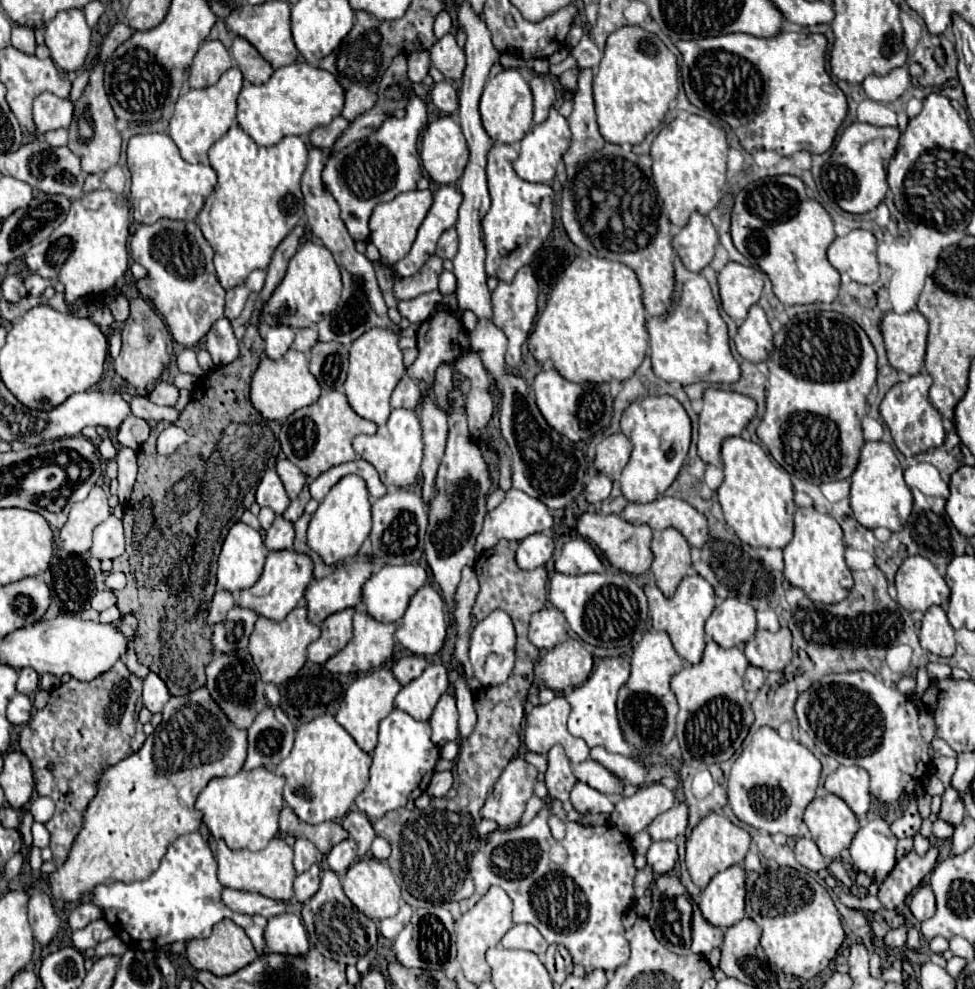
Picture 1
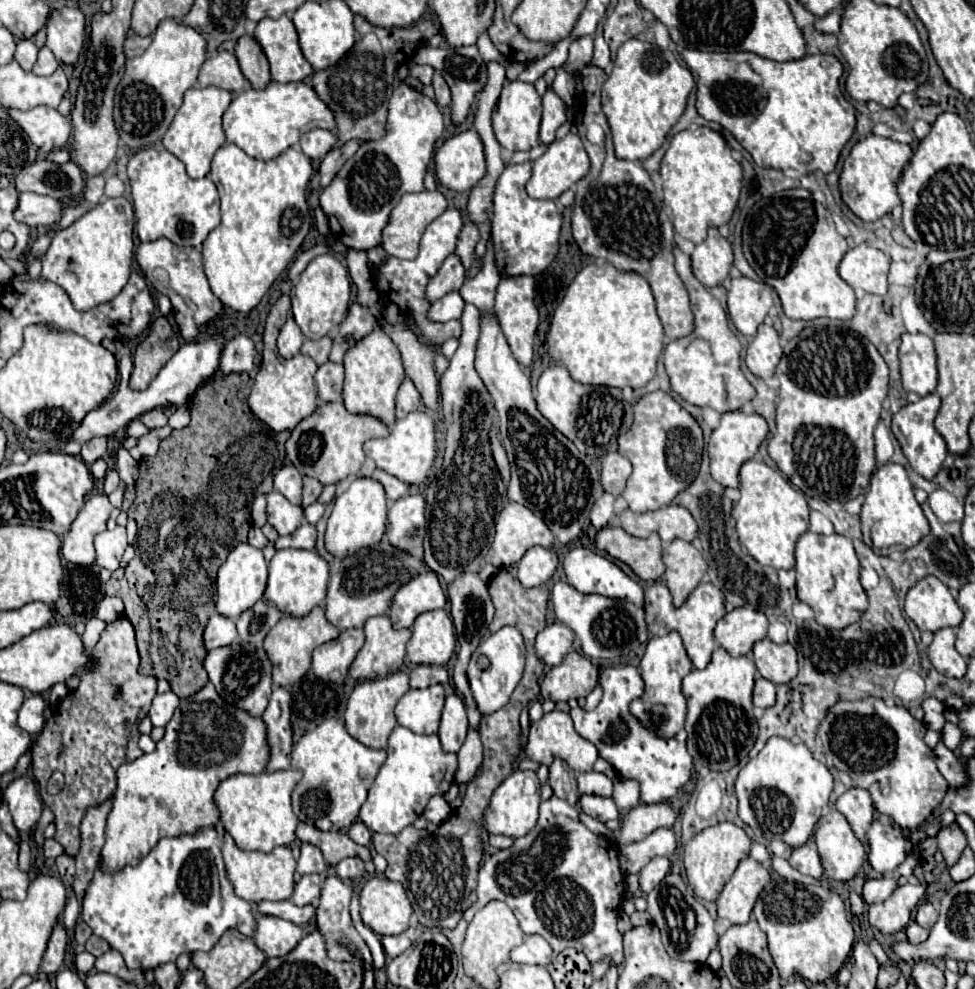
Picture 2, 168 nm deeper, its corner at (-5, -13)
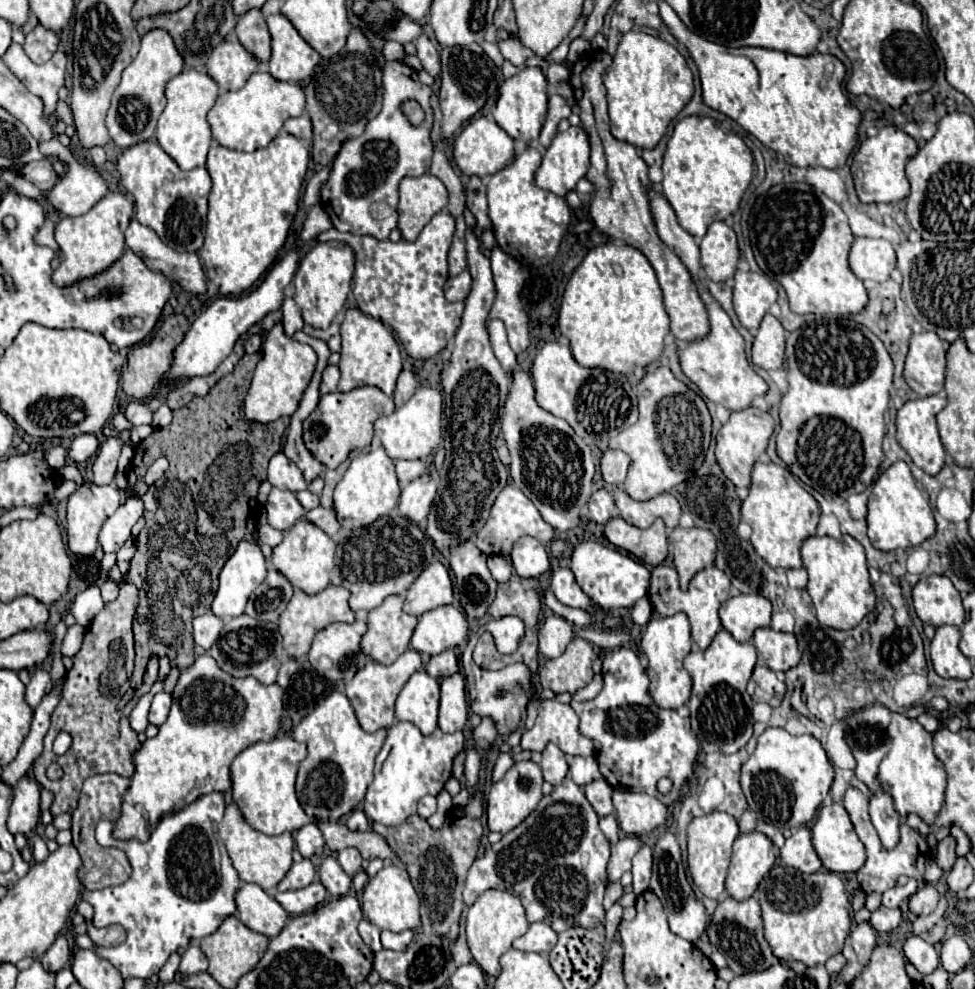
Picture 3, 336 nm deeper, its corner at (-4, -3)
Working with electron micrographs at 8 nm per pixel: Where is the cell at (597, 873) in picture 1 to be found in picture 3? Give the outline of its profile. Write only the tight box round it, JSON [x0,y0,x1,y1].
[463,776,609,934]

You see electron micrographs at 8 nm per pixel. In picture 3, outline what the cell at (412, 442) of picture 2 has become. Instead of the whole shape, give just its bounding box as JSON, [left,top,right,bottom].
[375,386,443,460]

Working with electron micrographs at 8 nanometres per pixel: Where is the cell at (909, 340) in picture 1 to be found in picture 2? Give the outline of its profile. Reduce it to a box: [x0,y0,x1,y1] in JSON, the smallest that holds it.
[898,334,936,396]

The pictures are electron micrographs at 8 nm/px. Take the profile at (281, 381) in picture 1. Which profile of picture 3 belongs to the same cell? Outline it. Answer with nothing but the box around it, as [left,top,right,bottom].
[245,324,317,424]

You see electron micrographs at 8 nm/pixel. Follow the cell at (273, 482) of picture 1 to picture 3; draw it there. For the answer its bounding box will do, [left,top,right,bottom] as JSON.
[265,488,305,532]

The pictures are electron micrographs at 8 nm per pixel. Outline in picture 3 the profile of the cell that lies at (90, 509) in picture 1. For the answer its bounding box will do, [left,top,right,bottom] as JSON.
[67,482,121,556]

